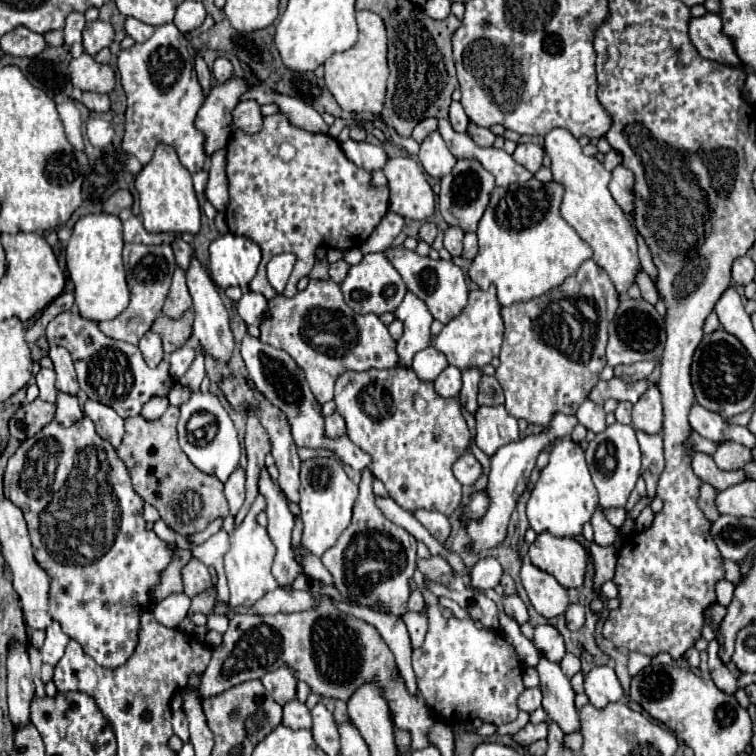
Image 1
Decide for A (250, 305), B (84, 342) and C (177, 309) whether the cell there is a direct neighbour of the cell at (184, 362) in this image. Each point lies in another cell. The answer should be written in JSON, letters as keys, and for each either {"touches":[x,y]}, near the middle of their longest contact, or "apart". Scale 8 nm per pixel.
{"A":"apart","B":{"touches":[168,370]},"C":"apart"}

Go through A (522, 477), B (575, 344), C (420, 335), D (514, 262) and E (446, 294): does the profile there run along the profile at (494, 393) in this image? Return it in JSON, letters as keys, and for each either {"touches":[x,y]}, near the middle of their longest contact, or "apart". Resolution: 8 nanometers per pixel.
{"A":"apart","B":{"touches":[501,388]},"C":"apart","D":"apart","E":"apart"}

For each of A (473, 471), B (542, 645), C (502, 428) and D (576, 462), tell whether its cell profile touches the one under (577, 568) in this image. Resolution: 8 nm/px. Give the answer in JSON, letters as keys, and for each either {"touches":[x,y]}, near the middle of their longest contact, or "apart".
{"A":"apart","B":"apart","C":"apart","D":{"touches":[555,535]}}

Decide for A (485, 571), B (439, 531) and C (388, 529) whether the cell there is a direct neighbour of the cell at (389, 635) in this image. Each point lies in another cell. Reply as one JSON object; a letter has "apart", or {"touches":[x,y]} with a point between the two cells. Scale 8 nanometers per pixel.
{"A":"apart","B":"apart","C":{"touches":[377,610]}}

